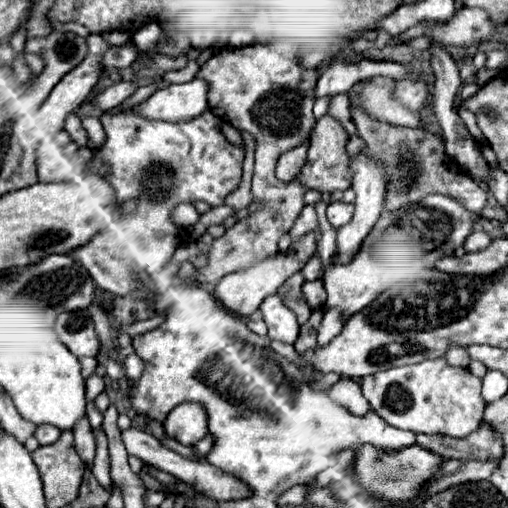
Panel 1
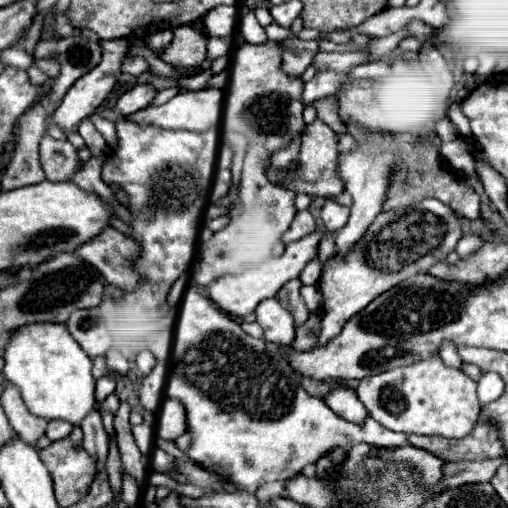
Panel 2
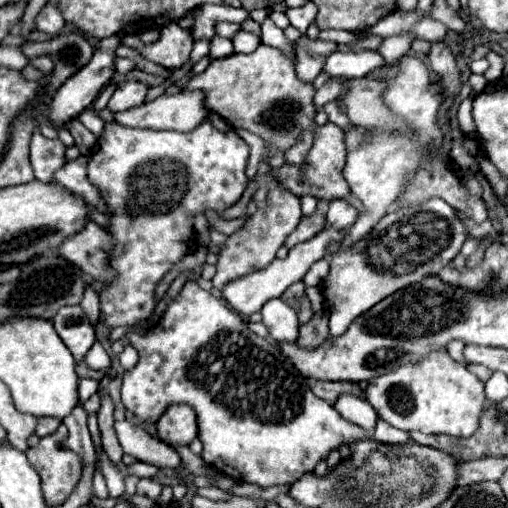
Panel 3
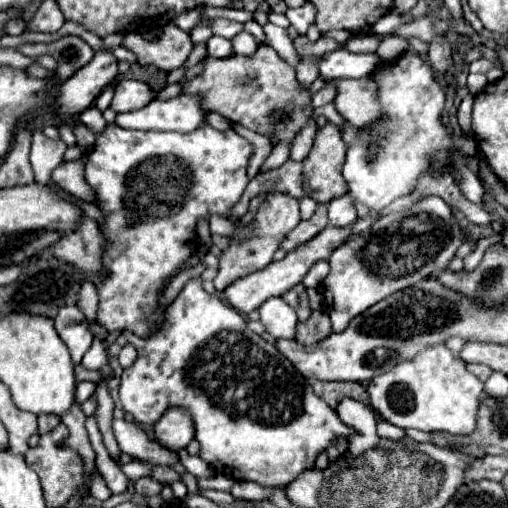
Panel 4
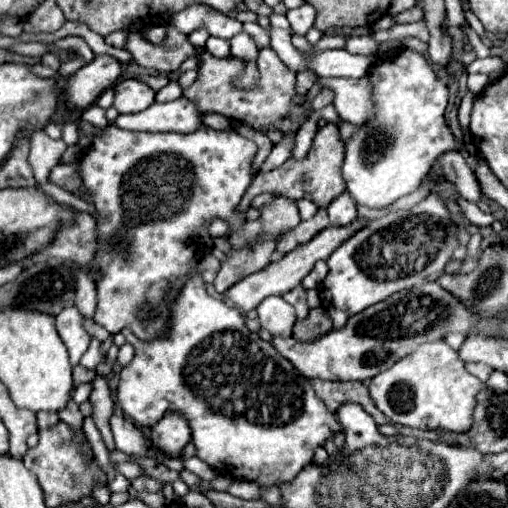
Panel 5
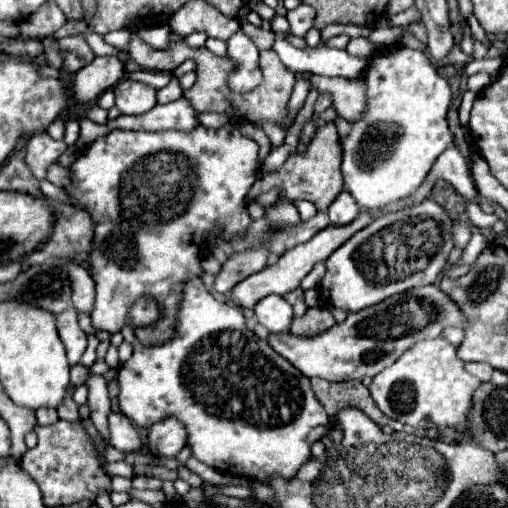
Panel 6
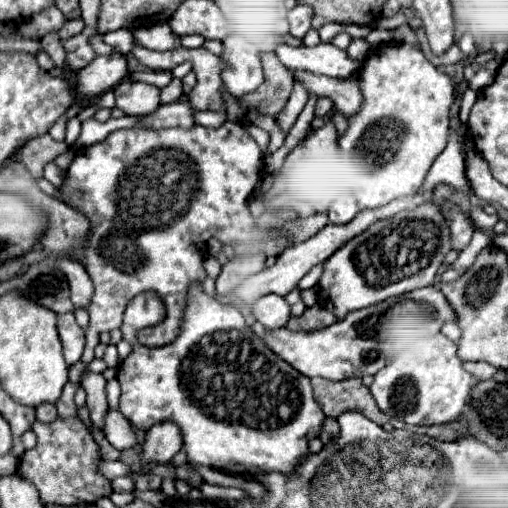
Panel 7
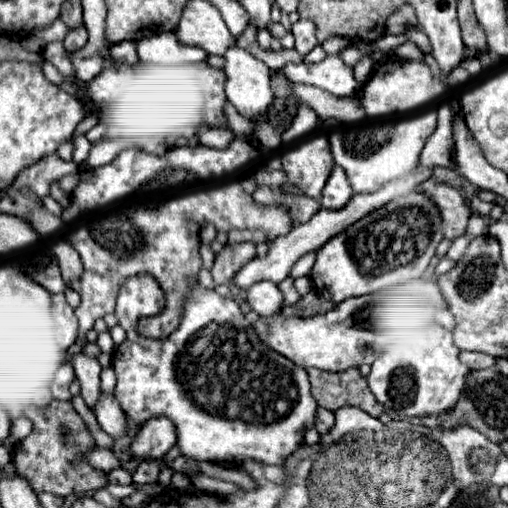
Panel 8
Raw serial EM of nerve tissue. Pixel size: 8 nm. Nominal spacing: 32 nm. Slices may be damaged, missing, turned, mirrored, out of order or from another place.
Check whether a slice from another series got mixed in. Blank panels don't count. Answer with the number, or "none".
none

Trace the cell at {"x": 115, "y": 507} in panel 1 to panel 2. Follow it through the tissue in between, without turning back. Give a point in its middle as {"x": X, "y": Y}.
{"x": 130, "y": 491}

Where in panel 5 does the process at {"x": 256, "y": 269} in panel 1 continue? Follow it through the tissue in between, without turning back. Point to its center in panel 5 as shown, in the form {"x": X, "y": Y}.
{"x": 279, "y": 278}

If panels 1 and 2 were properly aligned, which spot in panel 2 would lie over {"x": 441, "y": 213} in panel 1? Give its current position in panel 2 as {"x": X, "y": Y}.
{"x": 436, "y": 216}

